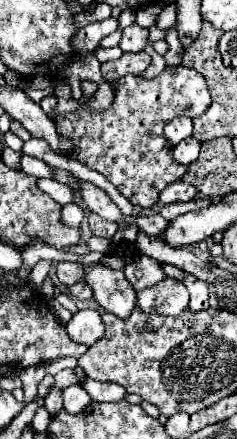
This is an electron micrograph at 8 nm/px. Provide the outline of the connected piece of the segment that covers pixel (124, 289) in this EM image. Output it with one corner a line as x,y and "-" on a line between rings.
104,263
84,265
84,281
92,287
94,299
102,309
126,319
136,307
136,291
124,271
110,269

